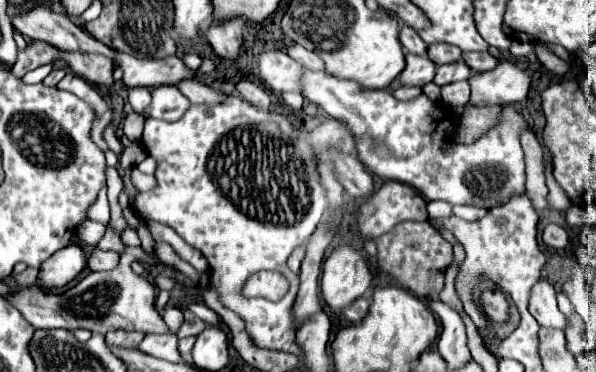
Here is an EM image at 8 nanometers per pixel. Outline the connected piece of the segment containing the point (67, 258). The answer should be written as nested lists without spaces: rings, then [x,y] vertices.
[[[68,245],[48,257],[40,265],[38,273],[38,287],[40,289],[52,289],[52,287],[64,287],[70,283],[84,267],[90,251],[84,251],[80,245]]]

